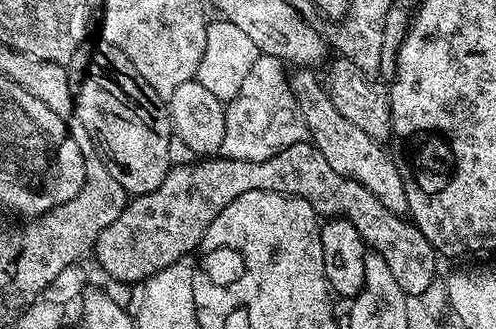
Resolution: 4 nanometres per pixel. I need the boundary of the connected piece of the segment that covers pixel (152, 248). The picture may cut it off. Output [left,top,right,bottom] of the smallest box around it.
[93,142,437,298]

